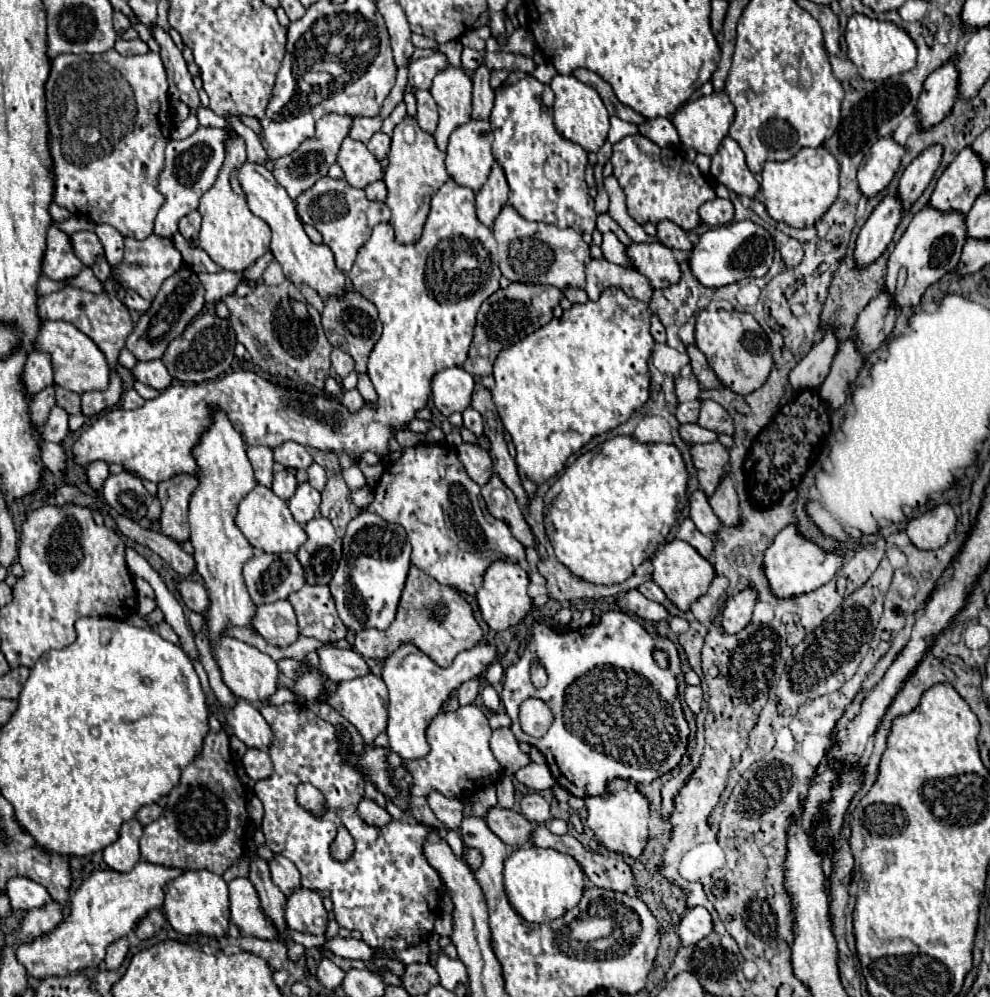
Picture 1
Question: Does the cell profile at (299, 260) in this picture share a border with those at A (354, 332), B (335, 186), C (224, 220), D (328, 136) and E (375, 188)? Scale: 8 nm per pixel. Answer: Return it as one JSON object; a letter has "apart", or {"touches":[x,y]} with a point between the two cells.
{"A":{"touches":[337,295]},"B":{"touches":[333,259]},"C":{"touches":[249,207]},"D":{"touches":[281,185]},"E":"apart"}

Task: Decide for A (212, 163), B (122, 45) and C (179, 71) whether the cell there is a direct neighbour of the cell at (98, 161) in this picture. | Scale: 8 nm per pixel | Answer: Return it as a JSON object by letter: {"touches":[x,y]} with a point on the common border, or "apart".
{"A":{"touches":[157,189]},"B":{"touches":[129,54]},"C":{"touches":[166,77]}}

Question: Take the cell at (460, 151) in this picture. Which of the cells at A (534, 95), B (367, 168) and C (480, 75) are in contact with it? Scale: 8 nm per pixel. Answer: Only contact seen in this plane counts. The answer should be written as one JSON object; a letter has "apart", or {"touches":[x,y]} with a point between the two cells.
{"A":{"touches":[492,139]},"B":"apart","C":{"touches":[479,118]}}

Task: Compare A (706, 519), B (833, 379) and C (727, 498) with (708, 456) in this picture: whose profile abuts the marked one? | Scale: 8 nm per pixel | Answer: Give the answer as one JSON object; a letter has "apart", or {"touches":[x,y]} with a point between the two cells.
{"A":{"touches":[704,493]},"B":"apart","C":{"touches":[718,484]}}

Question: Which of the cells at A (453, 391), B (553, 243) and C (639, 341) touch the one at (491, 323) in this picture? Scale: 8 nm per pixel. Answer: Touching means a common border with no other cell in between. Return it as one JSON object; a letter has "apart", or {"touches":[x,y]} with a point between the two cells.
{"A":{"touches":[469,372]},"B":{"touches":[537,283]},"C":{"touches":[526,336]}}

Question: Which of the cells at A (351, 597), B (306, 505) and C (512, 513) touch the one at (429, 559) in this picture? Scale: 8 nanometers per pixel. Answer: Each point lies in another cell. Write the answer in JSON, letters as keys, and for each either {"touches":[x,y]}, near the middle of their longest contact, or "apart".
{"A":{"touches":[395,523]},"B":"apart","C":{"touches":[500,520]}}

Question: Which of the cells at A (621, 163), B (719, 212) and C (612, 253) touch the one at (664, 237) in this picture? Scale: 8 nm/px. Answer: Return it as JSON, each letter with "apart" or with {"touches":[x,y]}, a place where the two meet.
{"A":{"touches":[675,224]},"B":"apart","C":"apart"}

